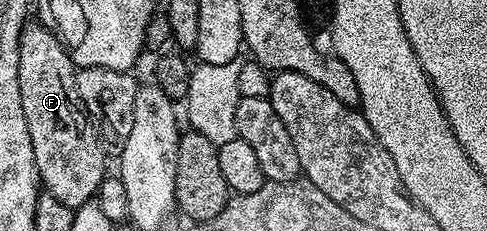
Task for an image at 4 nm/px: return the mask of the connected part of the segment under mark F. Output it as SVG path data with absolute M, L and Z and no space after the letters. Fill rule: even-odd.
M39 21L25 22L18 41L18 89L22 93L22 113L26 113L30 145L34 145L34 161L40 174L40 185L50 197L54 197L54 201L62 201L62 205L73 209L93 202L106 174L104 151L100 148L101 136L84 112L78 97L77 70L76 64L70 61L66 49L49 27L44 27Z

